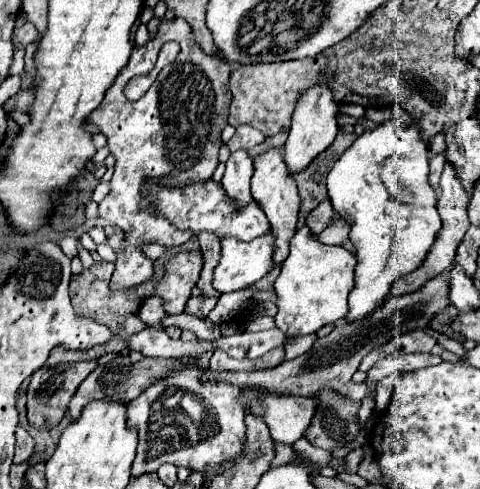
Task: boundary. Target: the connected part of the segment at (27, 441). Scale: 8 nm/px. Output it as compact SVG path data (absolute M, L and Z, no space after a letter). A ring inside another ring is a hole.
M18 425L16 427L16 455L14 455L14 463L22 463L26 459L30 459L30 455L34 453L34 439L28 435L28 431Z

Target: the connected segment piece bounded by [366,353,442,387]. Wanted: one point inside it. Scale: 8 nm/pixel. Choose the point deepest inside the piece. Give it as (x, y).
(401, 362)

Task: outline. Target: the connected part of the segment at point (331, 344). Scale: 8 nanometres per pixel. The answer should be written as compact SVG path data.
M448 271L440 273L436 279L428 281L422 289L416 293L400 295L400 297L390 297L378 311L374 311L368 319L358 321L358 323L336 323L336 329L314 343L314 347L292 359L284 361L278 367L264 369L264 371L252 371L252 373L222 373L222 371L212 371L212 369L198 369L202 373L204 383L236 383L238 387L260 387L260 391L276 391L276 395L304 395L312 397L320 389L330 387L332 391L360 401L362 397L368 395L368 387L364 385L354 385L352 375L358 371L360 361L378 345L388 343L392 337L404 333L404 331L414 331L418 327L424 327L438 311L442 311L448 305Z

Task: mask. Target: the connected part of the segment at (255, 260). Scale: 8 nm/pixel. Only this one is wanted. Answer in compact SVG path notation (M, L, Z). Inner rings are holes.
M272 229L254 241L222 239L222 257L214 269L214 287L220 293L230 293L252 285L272 269Z

